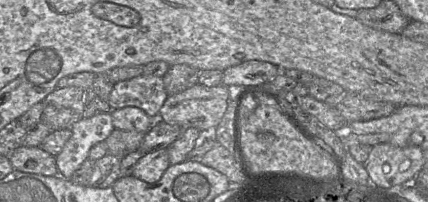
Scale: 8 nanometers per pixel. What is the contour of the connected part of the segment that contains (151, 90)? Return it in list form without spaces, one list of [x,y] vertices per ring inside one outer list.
[[[142,74],[115,83],[108,103],[112,110],[137,107],[150,117],[158,118],[167,97],[163,78]]]

